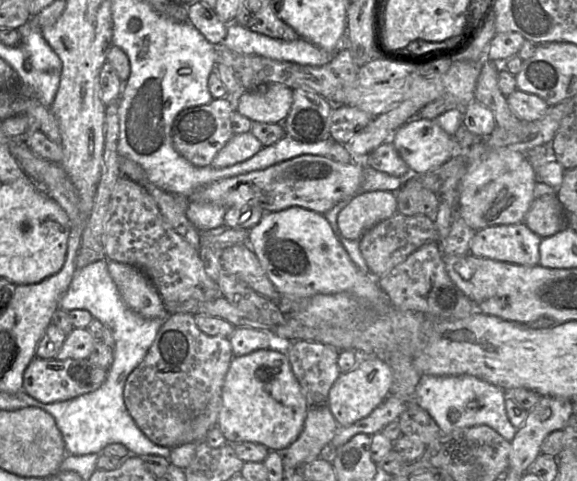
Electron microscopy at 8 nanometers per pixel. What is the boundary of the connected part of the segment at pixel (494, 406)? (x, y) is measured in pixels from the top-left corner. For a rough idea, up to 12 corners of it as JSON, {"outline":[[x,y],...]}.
{"outline":[[423,375],[414,401],[442,434],[486,425],[511,442],[502,388]]}

